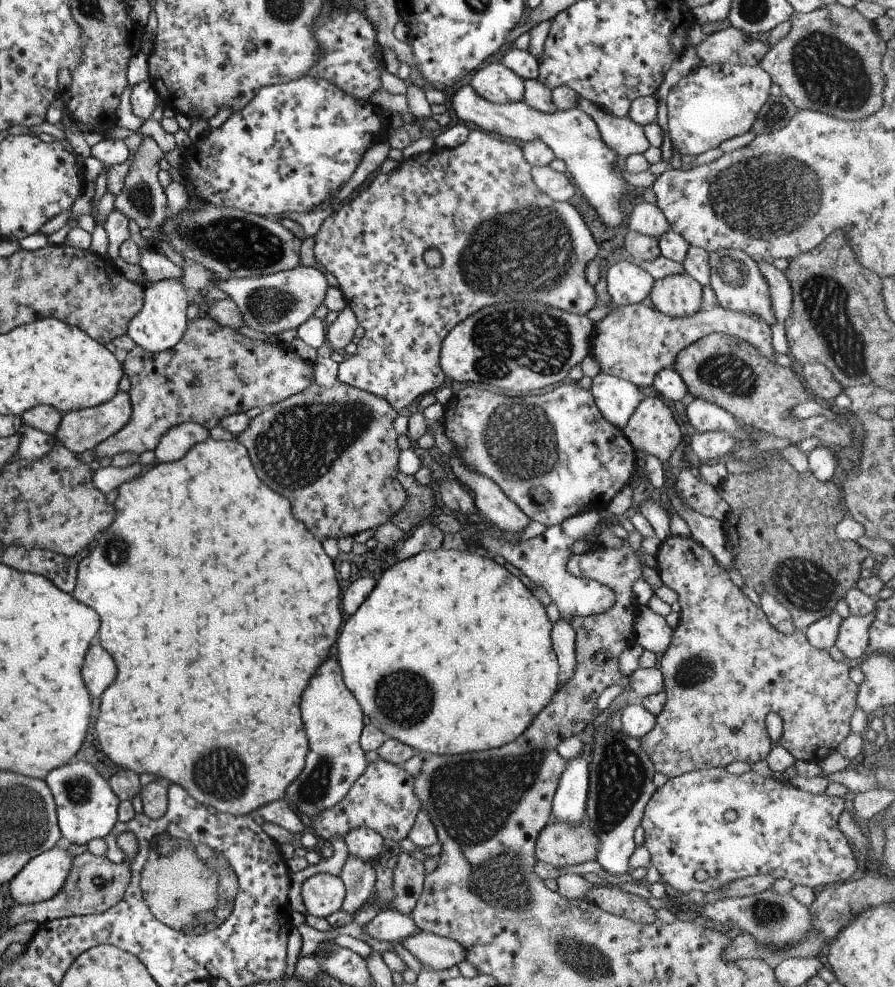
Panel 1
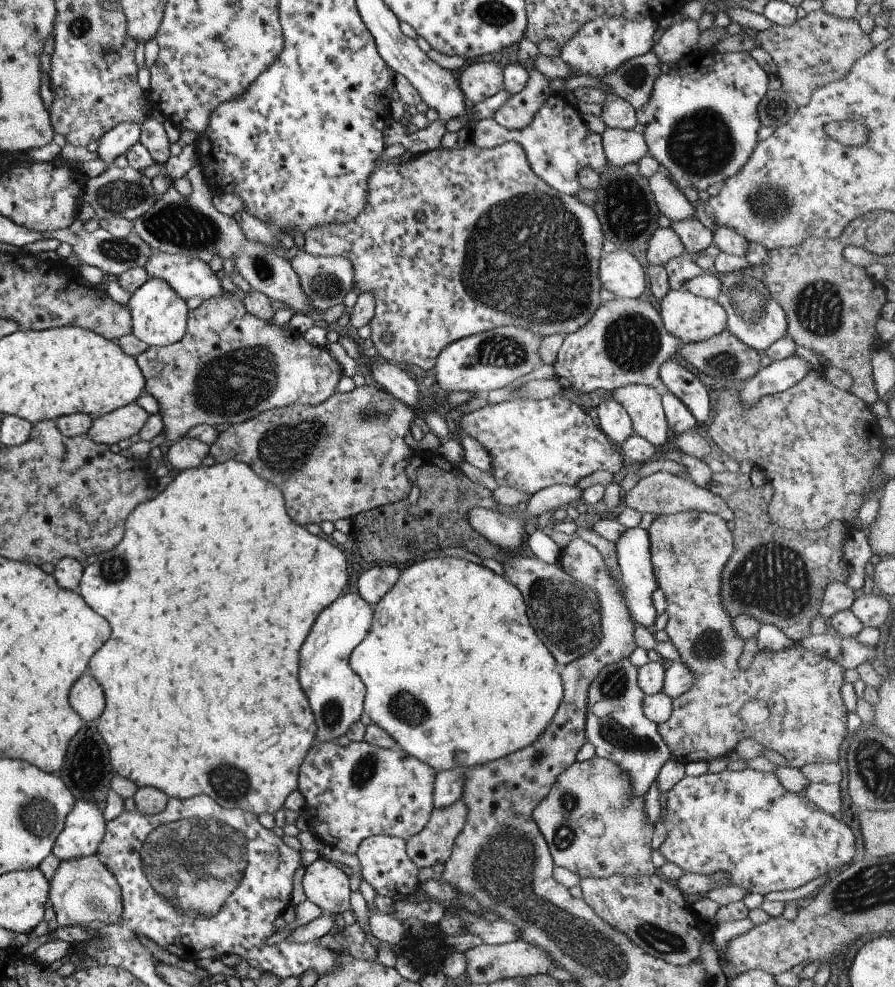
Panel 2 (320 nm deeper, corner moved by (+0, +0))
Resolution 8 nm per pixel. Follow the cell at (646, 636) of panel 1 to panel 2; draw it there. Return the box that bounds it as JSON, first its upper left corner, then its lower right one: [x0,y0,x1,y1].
[613,526,657,628]

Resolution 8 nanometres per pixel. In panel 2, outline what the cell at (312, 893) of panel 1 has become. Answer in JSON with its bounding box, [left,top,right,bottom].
[301,858,349,913]

